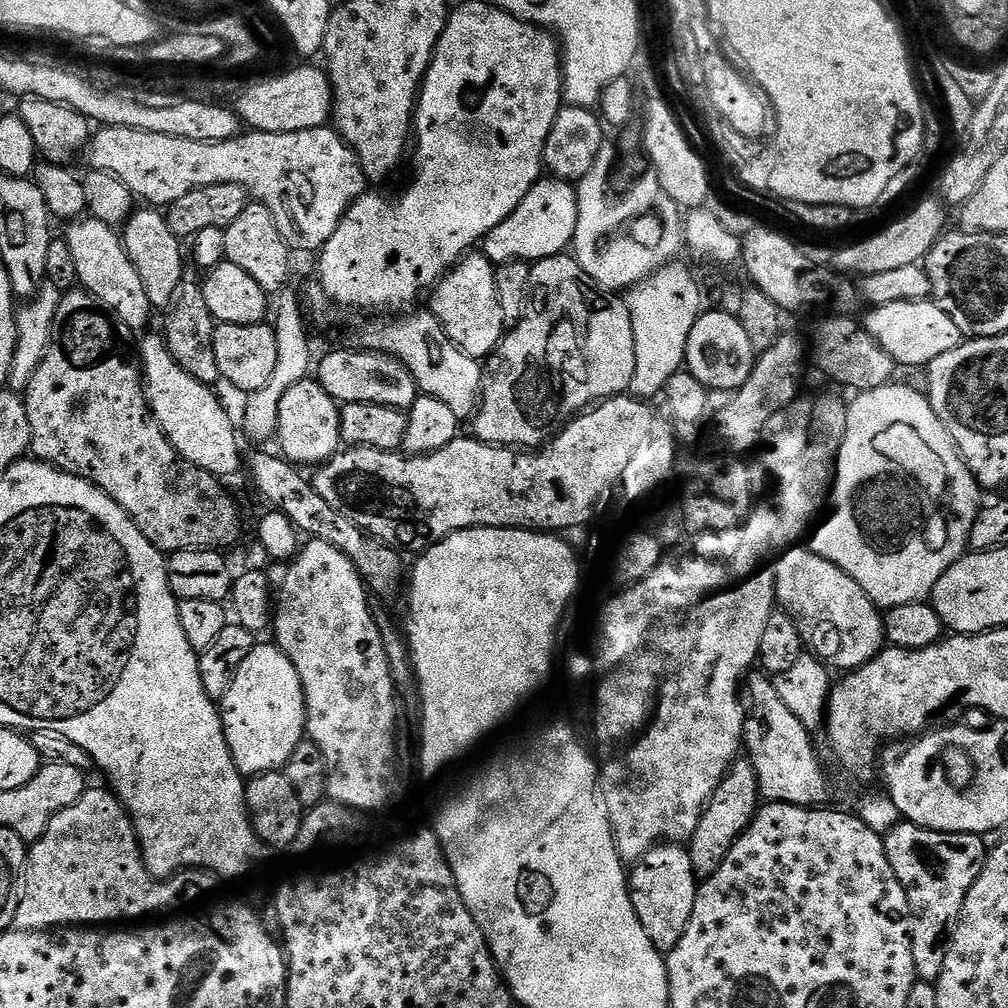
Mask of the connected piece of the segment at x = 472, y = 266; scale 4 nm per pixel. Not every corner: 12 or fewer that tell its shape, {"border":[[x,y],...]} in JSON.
{"border":[[472,250],[431,289],[430,311],[468,356],[504,339],[496,268]]}

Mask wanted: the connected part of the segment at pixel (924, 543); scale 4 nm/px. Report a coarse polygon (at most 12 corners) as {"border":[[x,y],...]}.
{"border":[[923,391],[853,395],[810,547],[881,610],[969,551],[981,486]]}

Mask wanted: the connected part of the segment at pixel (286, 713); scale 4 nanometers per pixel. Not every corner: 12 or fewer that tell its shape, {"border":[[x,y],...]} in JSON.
{"border":[[272,642],[237,666],[218,711],[245,778],[306,736],[298,670]]}

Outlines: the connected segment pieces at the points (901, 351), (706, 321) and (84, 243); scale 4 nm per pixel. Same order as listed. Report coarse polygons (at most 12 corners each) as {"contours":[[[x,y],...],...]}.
{"contours":[[[931,298],[865,311],[901,369],[923,369],[966,333]],[[708,310],[690,330],[687,371],[731,394],[757,355],[732,314]],[[113,225],[62,232],[79,287],[125,329],[154,309]]]}

